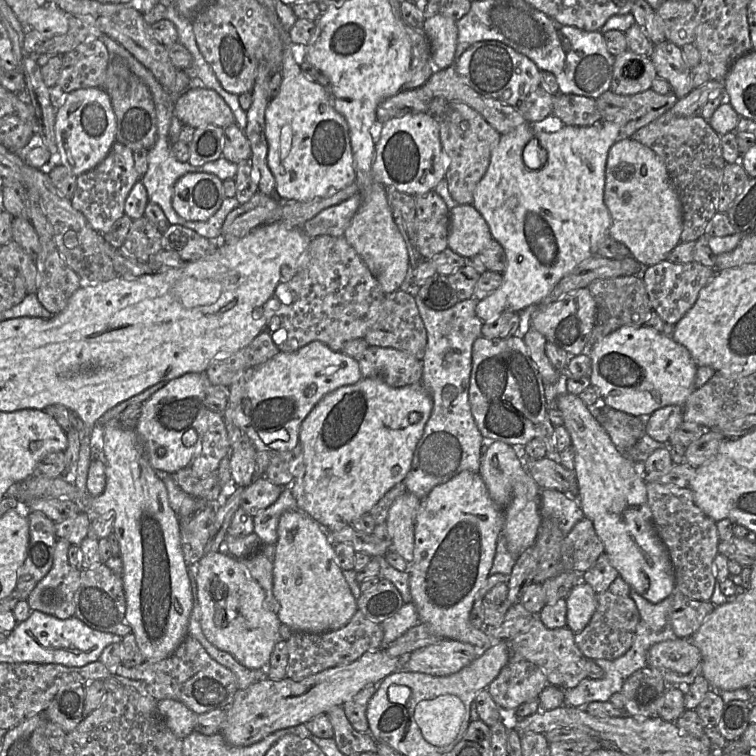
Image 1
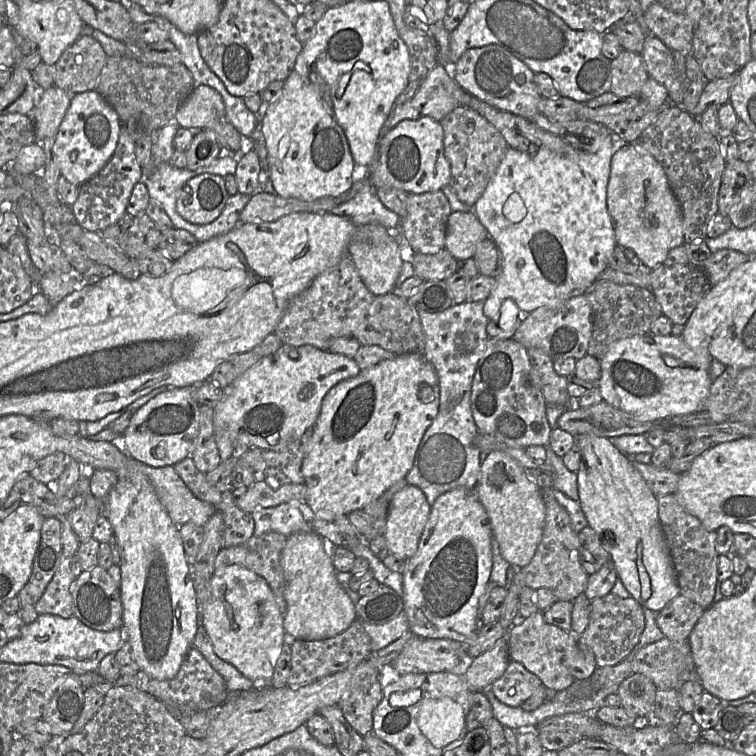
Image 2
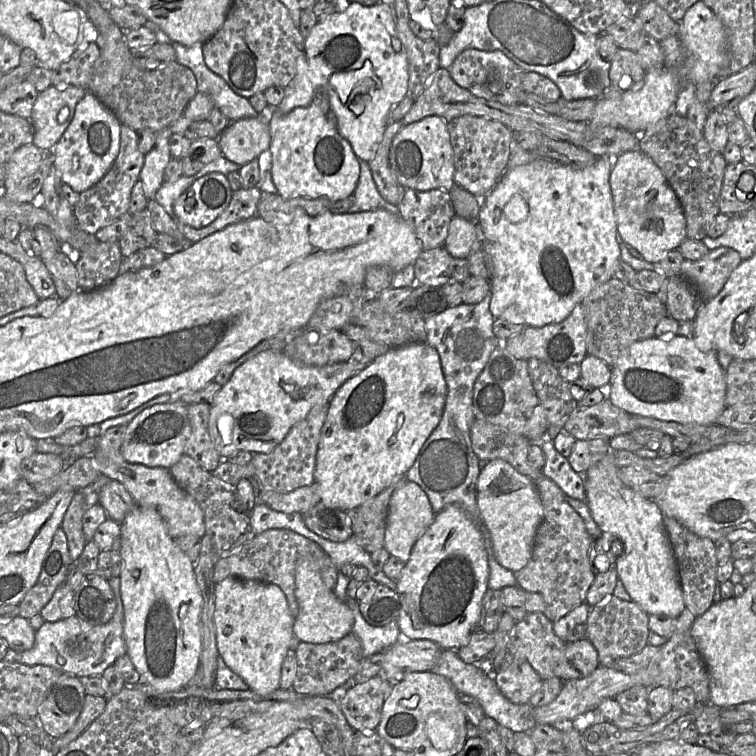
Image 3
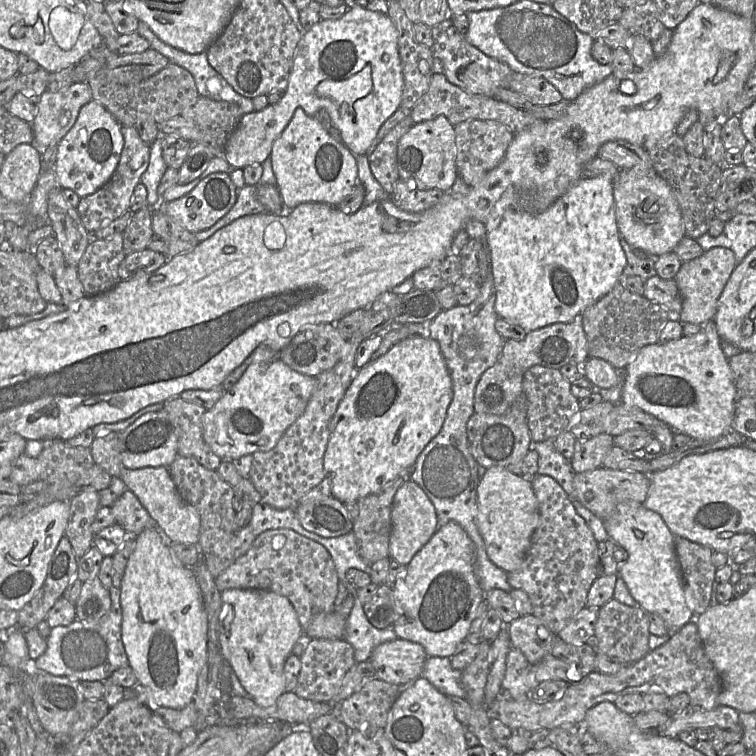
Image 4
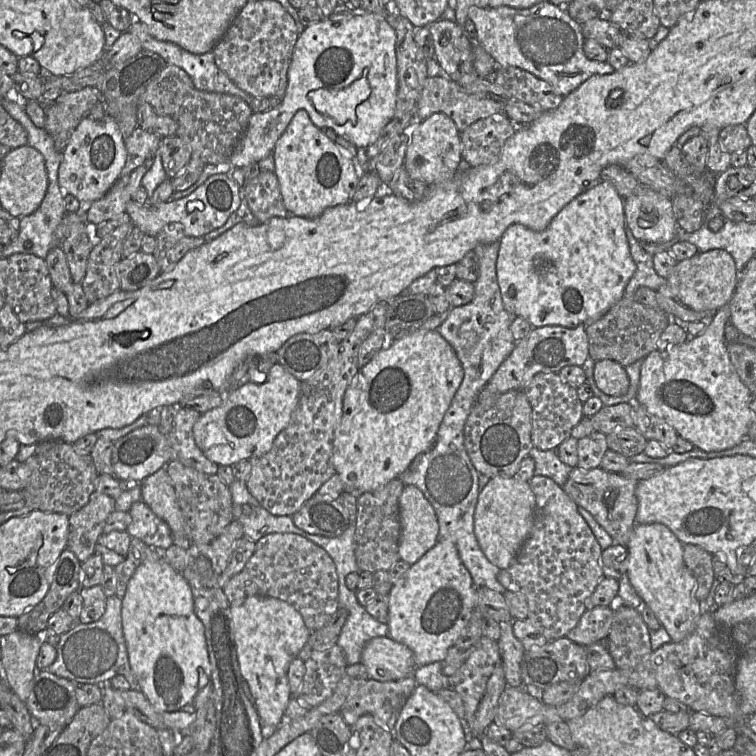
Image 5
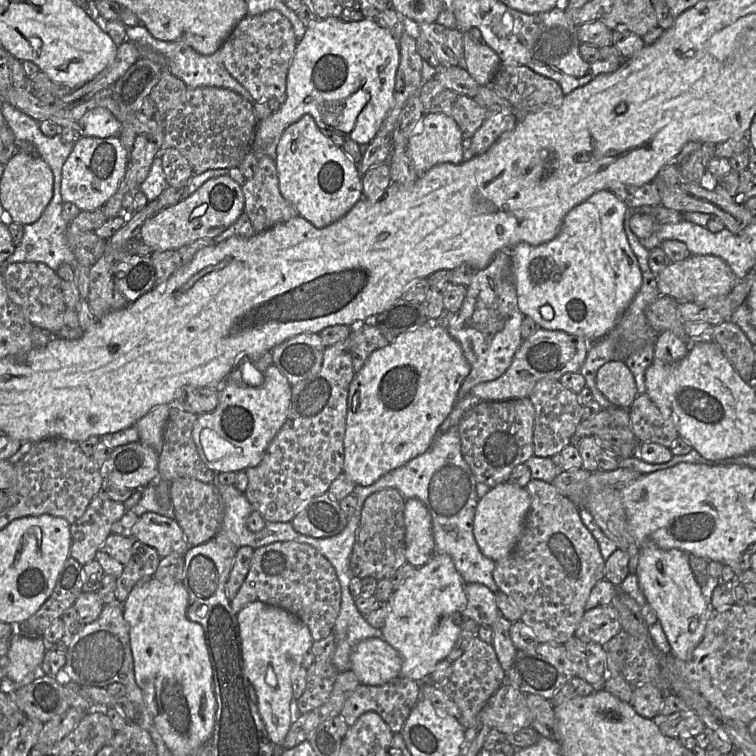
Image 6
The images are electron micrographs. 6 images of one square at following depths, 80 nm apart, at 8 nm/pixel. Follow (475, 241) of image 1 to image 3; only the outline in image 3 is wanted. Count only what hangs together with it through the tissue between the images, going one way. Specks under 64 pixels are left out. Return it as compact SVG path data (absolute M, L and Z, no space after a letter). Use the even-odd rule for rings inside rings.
M458 215L452 218L444 247L453 258L467 258L470 255L477 236L477 225Z

